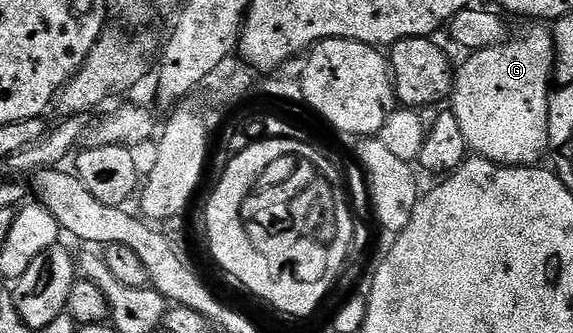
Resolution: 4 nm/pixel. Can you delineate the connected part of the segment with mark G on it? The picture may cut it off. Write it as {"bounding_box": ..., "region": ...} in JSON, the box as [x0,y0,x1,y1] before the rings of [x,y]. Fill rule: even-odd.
{"bounding_box":[451,27,555,166],"region":[[[548,27],[530,28],[533,29],[518,40],[509,38],[466,55],[453,78],[451,111],[459,118],[470,153],[503,166],[540,165],[549,146],[549,94],[555,45]]]}

